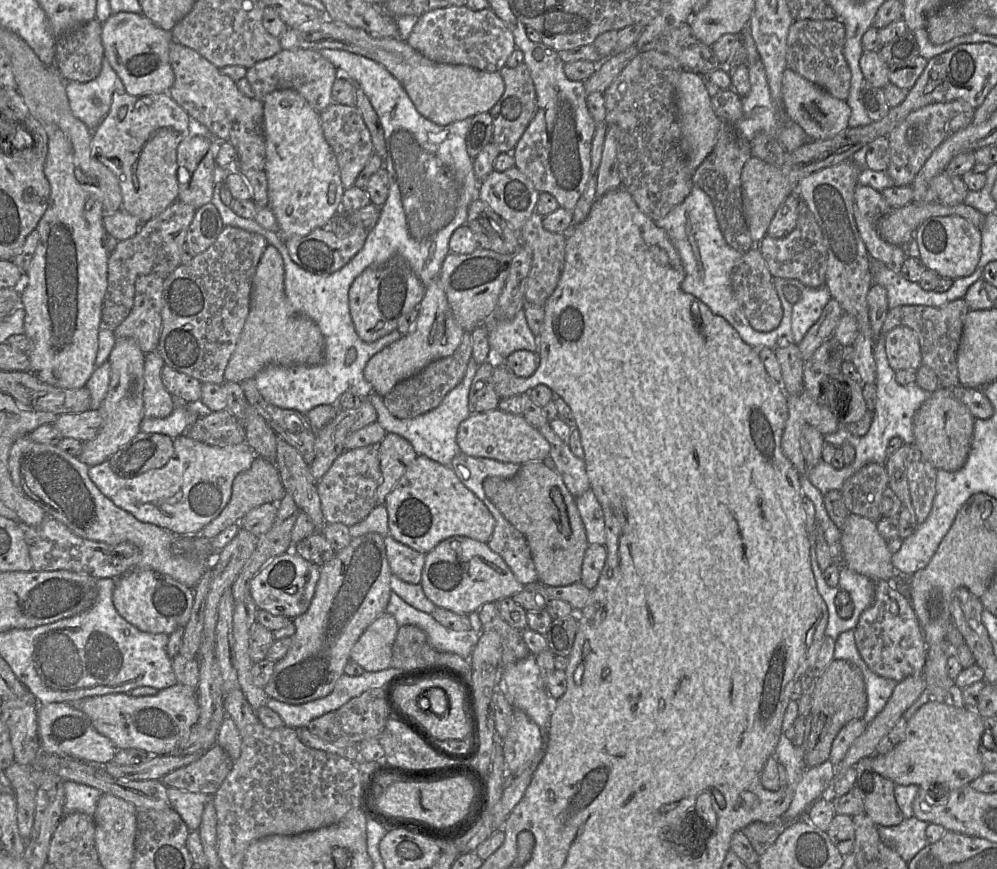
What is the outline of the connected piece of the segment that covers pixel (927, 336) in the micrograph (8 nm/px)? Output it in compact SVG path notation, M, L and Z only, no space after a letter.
M963 298L942 306L903 305L889 309L882 326L881 334L886 335L897 326L907 326L918 336L922 365L930 367L937 375L940 387L947 389L959 385L957 352L961 341L964 319L970 308Z

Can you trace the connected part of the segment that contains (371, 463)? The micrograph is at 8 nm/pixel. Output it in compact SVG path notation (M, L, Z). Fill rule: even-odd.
M379 444L344 451L317 483L321 510L327 523L342 523L350 527L366 518L376 506L376 491L380 481Z

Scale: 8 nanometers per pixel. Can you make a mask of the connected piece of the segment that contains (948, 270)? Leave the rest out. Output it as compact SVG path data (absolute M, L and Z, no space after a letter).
M957 215L932 216L916 229L914 238L919 248L919 258L928 270L936 272L941 278L952 280L971 275L977 268L981 255L981 230L970 221Z

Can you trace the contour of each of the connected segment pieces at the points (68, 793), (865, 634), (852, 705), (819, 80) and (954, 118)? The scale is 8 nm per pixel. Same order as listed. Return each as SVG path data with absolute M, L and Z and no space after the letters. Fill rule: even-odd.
M65 780L64 815L81 812L94 816L99 798L103 794L100 790L71 780Z
M874 581L875 597L865 609L854 630L857 649L867 666L879 676L900 682L908 676L923 673L928 647L908 595L892 584L892 581Z
M832 659L816 679L811 697L811 730L805 748L807 767L818 766L829 760L832 743L838 732L849 722L864 717L867 694L863 674L859 667L850 661Z
M836 19L795 21L787 35L787 68L831 96L846 101L850 89L851 71L843 53L845 34L844 24Z
M956 100L930 104L910 113L887 136L890 146L890 164L886 172L893 180L894 185L911 185L933 151L948 137L969 126L973 121L975 112L976 109L969 103Z

